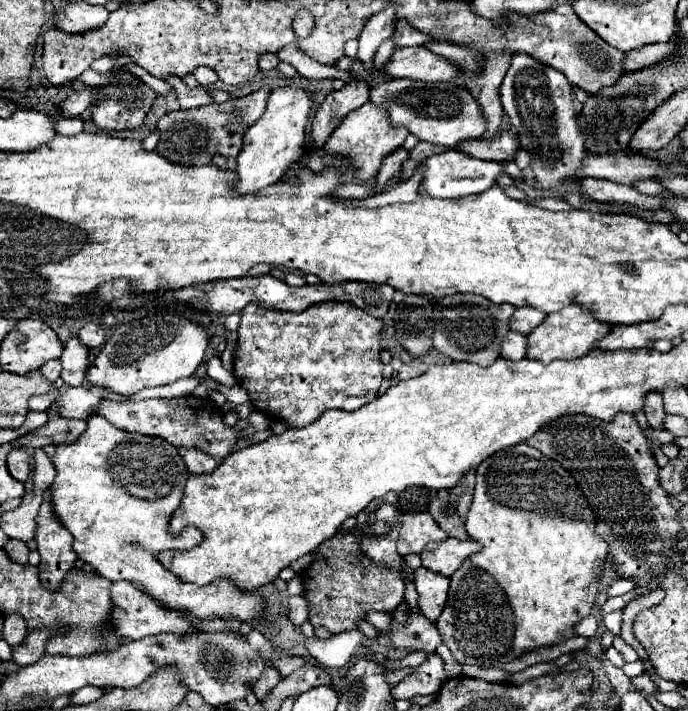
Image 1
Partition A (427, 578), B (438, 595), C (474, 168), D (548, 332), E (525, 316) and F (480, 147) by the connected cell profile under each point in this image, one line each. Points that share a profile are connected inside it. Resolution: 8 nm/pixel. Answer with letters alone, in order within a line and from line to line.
A B
C
D
E
F

